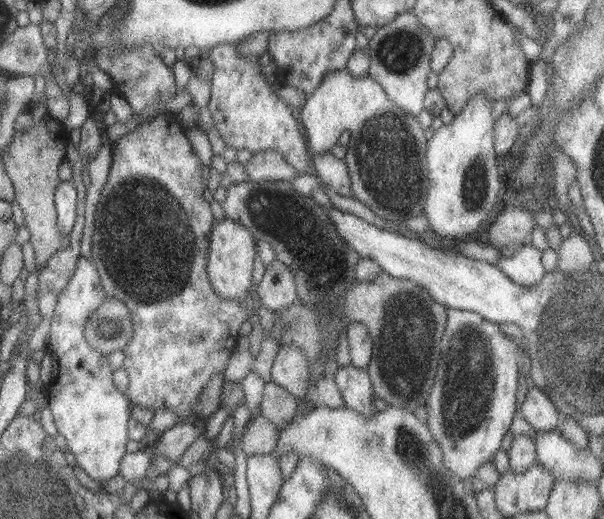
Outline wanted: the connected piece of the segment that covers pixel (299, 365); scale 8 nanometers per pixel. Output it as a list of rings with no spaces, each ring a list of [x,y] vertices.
[[[280,345],[269,371],[270,381],[284,388],[294,399],[306,395],[307,367],[306,353],[298,347]]]

